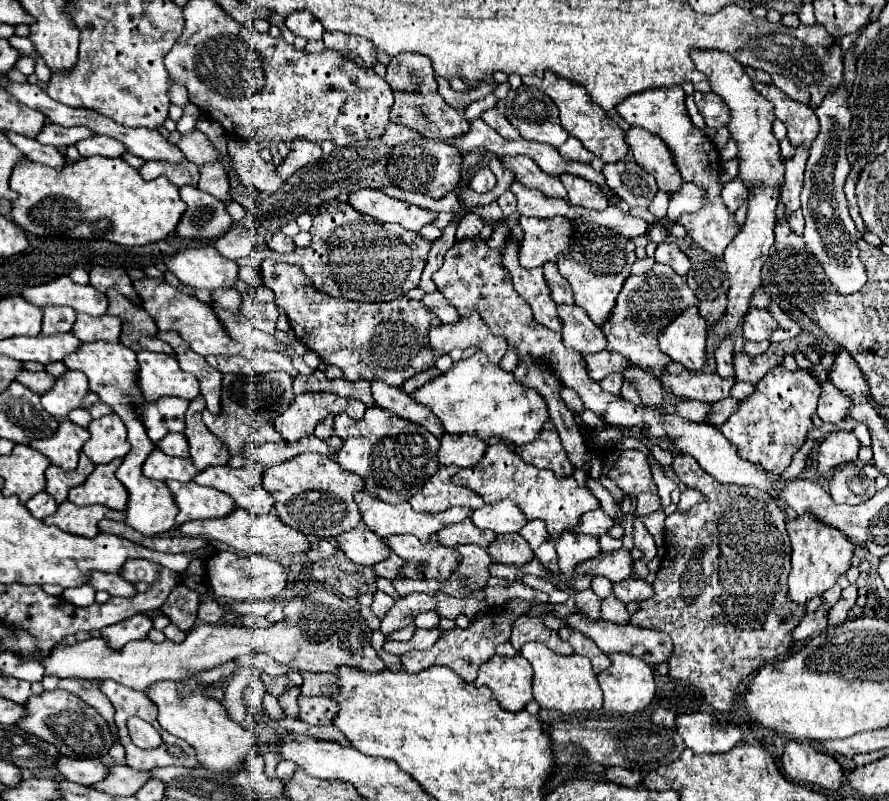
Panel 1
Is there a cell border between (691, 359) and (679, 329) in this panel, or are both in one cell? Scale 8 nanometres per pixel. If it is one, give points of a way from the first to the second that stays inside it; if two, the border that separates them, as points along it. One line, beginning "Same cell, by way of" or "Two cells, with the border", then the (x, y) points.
Same cell, by way of (685, 342)

